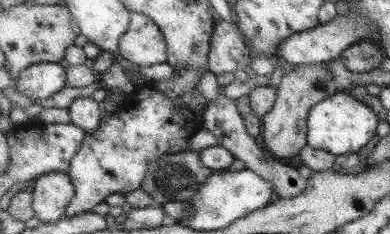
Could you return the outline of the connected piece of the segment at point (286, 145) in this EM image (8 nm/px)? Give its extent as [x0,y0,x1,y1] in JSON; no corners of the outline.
[261,62,338,157]

